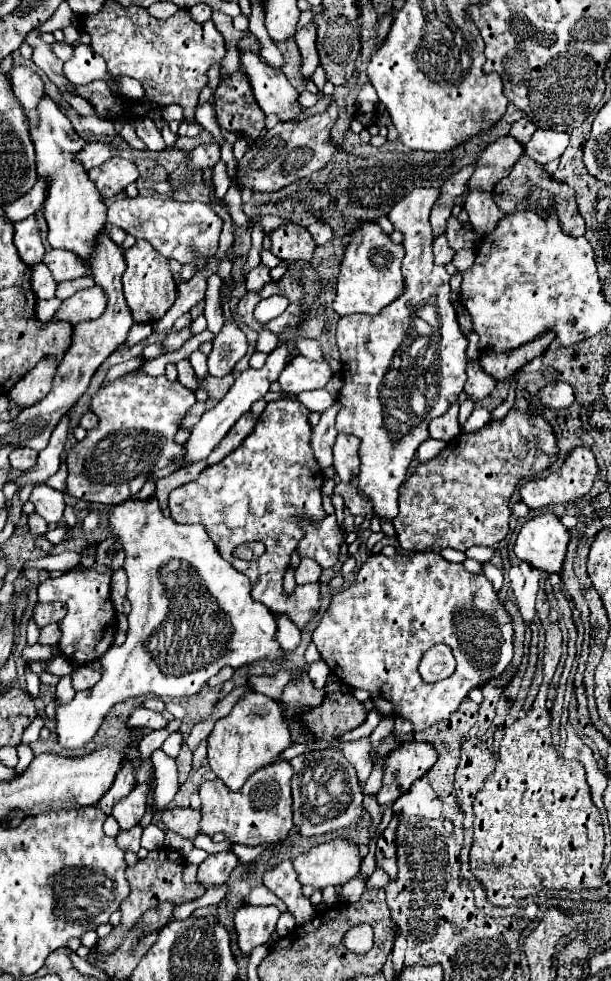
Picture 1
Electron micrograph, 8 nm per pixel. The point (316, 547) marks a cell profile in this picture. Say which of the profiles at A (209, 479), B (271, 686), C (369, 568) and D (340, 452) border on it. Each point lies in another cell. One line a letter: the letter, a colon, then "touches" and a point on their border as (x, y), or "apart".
A: touches (309, 521)
B: apart
C: apart
D: apart

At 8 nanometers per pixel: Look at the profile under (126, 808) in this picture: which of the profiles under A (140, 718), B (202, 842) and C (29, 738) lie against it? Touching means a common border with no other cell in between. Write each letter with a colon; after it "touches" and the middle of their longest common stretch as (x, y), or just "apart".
A: apart
B: apart
C: apart

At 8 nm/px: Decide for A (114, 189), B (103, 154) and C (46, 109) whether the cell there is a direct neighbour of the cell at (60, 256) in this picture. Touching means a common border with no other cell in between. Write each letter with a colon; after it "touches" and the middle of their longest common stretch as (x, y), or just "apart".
A: apart
B: apart
C: touches (72, 252)

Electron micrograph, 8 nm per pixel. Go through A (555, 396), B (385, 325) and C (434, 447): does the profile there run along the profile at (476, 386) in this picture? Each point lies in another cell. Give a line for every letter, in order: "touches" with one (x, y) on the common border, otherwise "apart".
A: apart
B: touches (466, 376)
C: apart

